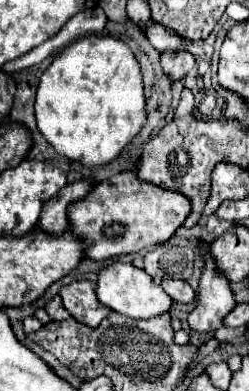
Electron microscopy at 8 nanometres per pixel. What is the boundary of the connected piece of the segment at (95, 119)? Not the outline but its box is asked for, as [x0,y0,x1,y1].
[35,35,147,169]

